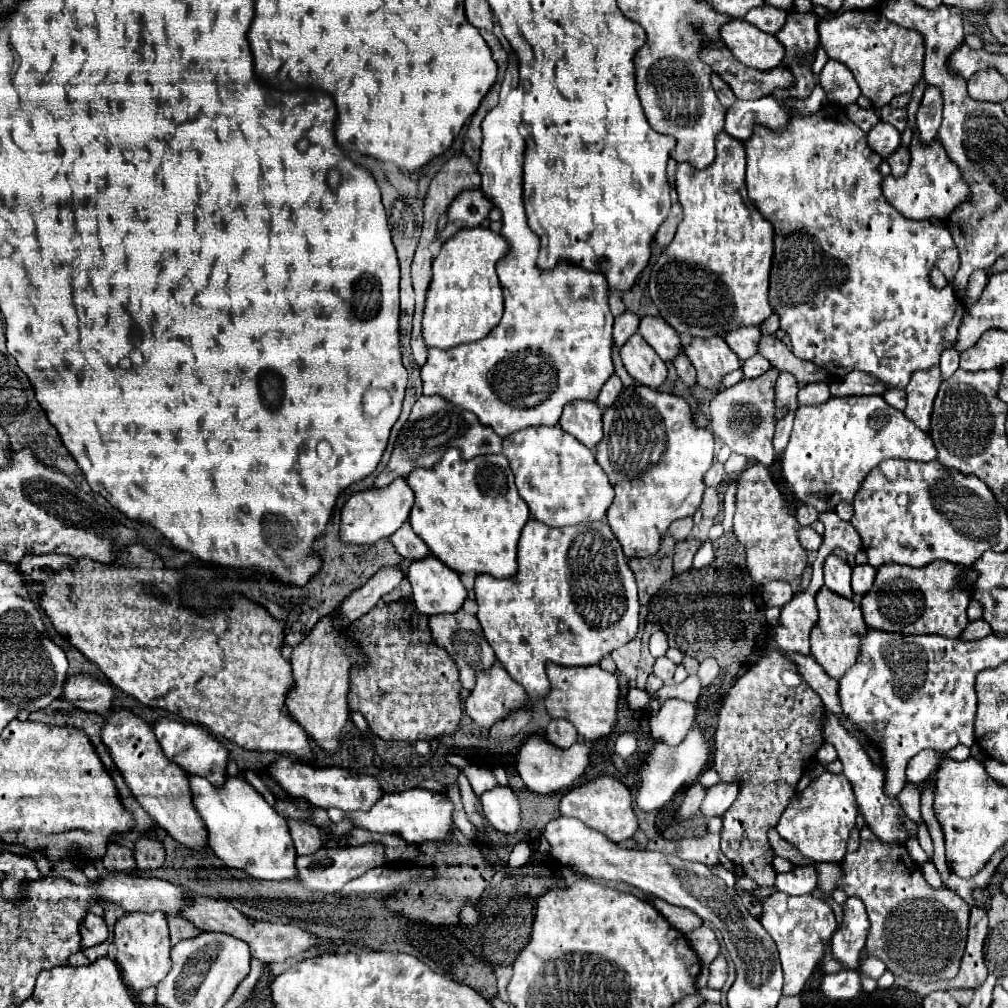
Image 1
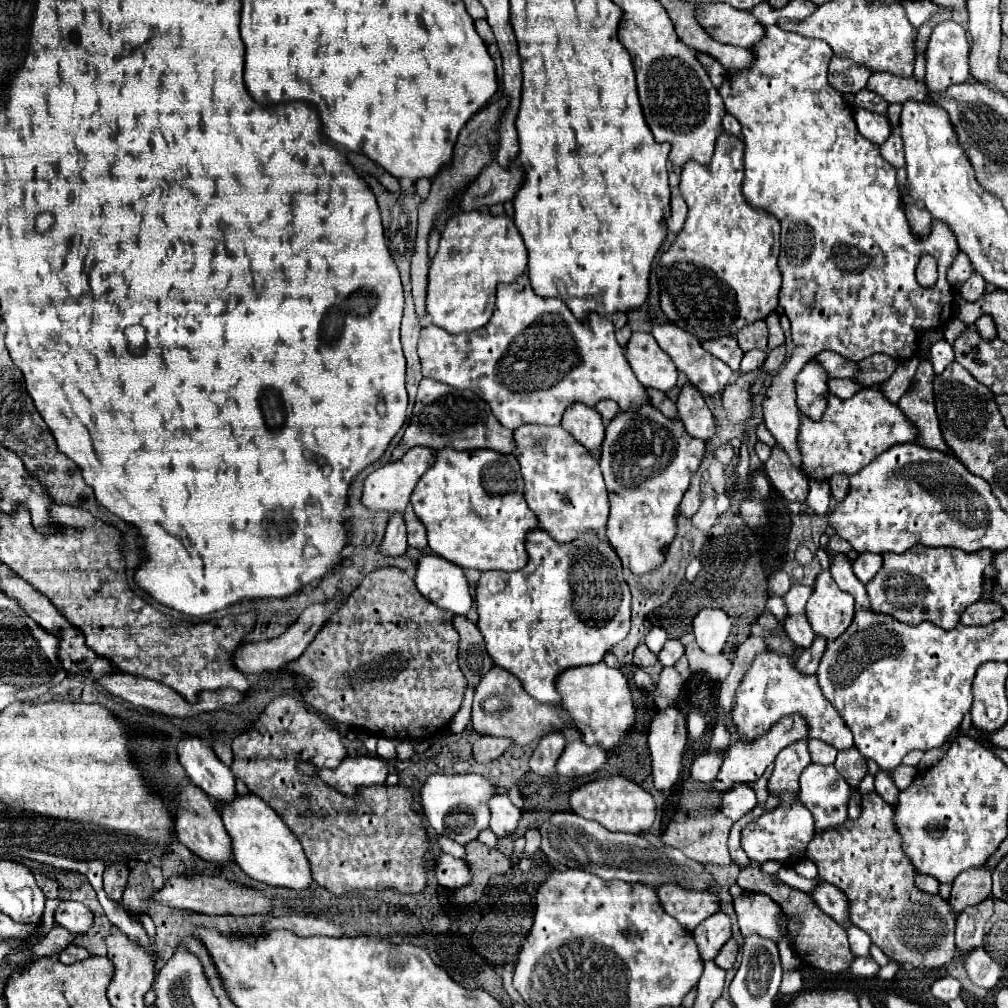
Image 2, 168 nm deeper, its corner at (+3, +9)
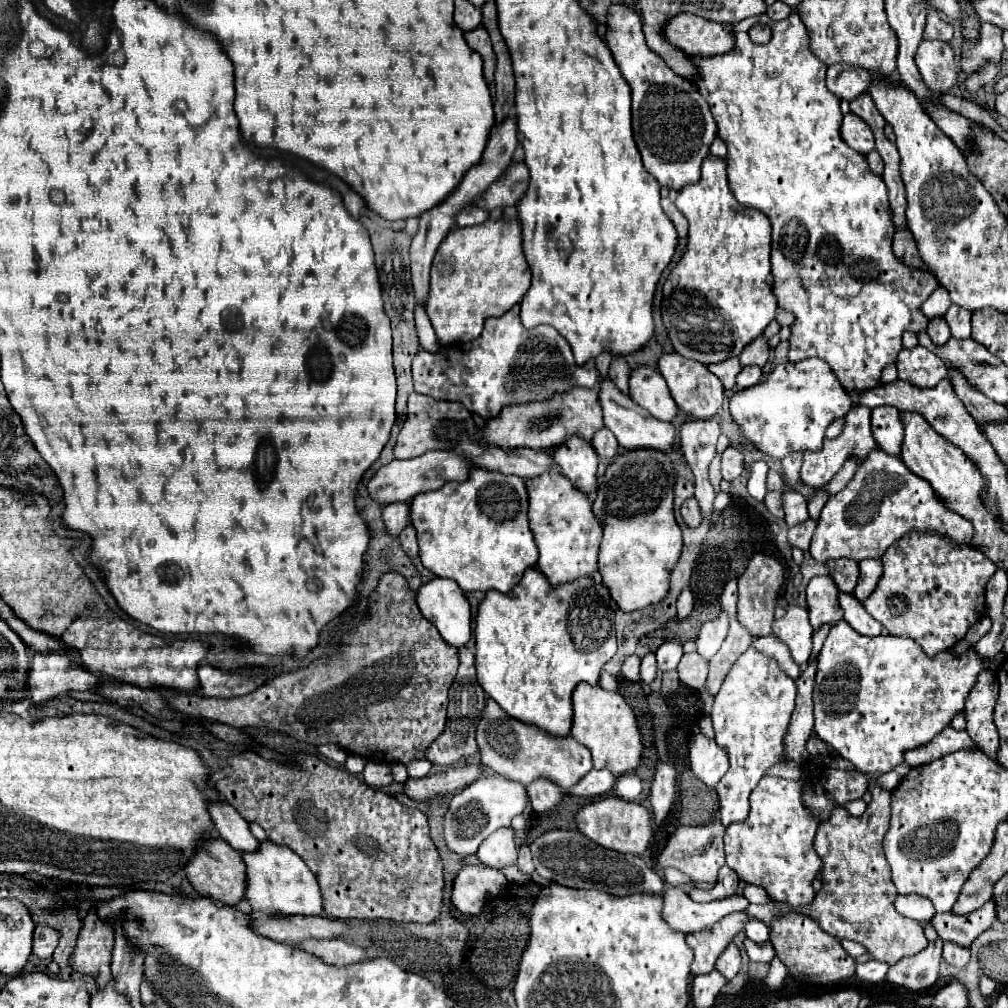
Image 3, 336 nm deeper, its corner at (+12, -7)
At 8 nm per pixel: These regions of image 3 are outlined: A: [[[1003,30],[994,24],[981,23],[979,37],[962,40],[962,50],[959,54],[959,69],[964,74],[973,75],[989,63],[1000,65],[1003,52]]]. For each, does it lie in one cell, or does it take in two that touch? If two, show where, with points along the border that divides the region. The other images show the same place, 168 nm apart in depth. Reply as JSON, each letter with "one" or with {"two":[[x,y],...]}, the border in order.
{"A":"one"}

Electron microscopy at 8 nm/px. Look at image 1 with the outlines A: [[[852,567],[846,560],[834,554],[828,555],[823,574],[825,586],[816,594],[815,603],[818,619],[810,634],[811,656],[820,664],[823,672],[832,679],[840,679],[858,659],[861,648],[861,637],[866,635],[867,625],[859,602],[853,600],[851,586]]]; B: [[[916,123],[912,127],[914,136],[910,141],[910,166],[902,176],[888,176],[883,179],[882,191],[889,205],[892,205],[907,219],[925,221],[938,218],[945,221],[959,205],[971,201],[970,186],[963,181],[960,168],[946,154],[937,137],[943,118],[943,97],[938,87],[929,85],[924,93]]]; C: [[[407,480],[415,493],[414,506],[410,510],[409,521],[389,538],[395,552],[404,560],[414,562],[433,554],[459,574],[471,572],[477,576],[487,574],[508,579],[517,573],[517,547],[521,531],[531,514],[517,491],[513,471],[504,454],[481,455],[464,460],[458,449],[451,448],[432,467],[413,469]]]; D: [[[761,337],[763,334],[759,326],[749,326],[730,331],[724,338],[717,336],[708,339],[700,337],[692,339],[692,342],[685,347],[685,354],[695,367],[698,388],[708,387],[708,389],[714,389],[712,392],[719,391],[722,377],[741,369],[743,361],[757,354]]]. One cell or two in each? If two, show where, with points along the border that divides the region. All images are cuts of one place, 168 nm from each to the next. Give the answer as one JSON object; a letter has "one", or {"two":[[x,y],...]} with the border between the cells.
{"A":{"two":[[824,586],[841,596],[852,599]]},"B":{"two":[[915,125],[918,137],[924,143],[930,143],[936,135]]},"C":{"two":[[409,521],[410,527],[421,538],[431,553]]},"D":{"two":[[724,338],[725,343],[742,362]]}}

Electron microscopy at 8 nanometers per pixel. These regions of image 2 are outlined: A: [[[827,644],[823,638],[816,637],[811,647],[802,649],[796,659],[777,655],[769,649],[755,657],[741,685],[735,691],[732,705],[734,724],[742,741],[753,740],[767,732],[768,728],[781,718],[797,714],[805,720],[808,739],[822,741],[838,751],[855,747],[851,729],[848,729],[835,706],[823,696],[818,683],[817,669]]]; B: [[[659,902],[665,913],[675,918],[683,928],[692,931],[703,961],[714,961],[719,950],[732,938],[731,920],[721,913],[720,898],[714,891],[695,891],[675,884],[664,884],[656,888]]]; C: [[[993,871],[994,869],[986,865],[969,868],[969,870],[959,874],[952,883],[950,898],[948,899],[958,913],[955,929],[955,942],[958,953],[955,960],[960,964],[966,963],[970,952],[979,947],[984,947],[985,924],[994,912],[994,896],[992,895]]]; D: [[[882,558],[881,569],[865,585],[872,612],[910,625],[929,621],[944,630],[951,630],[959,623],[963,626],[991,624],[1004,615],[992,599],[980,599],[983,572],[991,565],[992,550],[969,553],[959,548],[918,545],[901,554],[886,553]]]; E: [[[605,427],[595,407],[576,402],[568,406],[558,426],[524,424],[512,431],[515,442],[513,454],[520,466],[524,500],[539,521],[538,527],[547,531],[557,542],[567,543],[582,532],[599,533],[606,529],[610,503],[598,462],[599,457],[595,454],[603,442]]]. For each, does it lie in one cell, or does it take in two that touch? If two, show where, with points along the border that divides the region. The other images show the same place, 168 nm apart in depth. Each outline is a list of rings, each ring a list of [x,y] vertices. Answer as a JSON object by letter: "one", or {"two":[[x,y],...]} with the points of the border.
{"A":{"two":[[794,659],[793,664],[801,673],[815,675]]},"B":{"two":[[718,911],[705,918],[692,931]]},"C":{"two":[[991,895],[980,903],[963,908],[958,913]]},"D":{"two":[[980,599],[971,603],[962,612],[959,619],[960,622]]},"E":{"two":[[559,425],[578,443],[594,452]]}}

